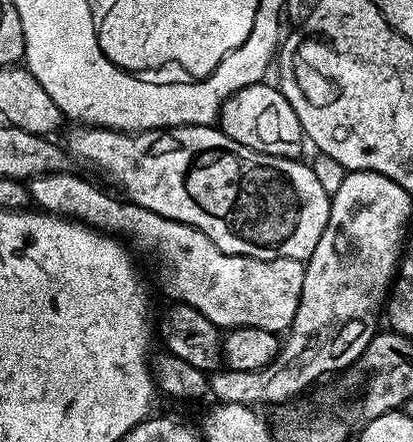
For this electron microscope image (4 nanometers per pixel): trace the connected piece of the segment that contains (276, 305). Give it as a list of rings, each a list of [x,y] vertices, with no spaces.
[[[68,170],[34,176],[29,181],[34,207],[122,238],[132,249],[152,252],[163,267],[163,284],[168,294],[175,296],[171,298],[193,306],[221,330],[261,326],[261,330],[276,334],[288,331],[301,302],[304,261],[293,258],[262,260],[225,254],[201,230],[161,218],[161,214],[153,214],[153,210],[145,210],[118,195],[110,196],[85,177],[73,173]]]

